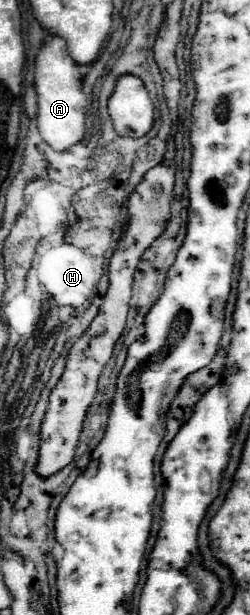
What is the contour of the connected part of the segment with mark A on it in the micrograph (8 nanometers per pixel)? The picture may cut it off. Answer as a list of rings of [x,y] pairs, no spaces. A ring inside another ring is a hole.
[[[52,38],[46,42],[36,56],[36,94],[38,94],[38,132],[44,142],[56,150],[66,152],[86,136],[86,96],[82,92],[82,80],[86,70],[70,58],[66,42]]]

